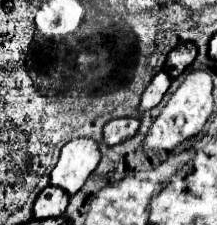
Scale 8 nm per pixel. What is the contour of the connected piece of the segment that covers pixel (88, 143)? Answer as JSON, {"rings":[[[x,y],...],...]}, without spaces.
{"rings":[[[76,138],[62,146],[60,160],[50,174],[50,184],[76,194],[100,162],[98,144],[92,138]]]}

